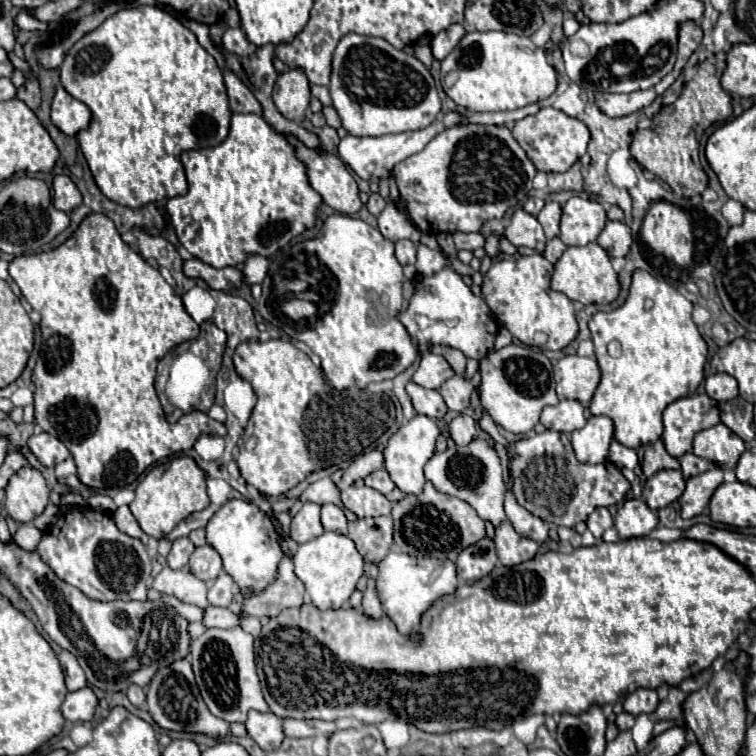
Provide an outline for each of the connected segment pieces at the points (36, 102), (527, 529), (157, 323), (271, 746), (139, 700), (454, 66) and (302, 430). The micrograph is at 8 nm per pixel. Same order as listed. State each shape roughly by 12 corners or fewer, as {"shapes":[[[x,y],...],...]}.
{"shapes":[[[36,78],[18,90],[20,98],[30,110],[40,106],[40,88]],[[510,482],[506,518],[514,530],[534,542],[548,538],[548,524],[514,502]],[[114,222],[10,262],[40,312],[34,422],[88,488],[200,434],[166,424],[156,364],[182,298]],[[248,712],[248,736],[262,750],[278,750],[284,740],[282,718]],[[130,686],[128,698],[136,708],[146,708],[146,692]],[[466,34],[442,88],[472,112],[516,110],[558,86],[546,52]],[[288,340],[244,342],[258,402],[242,478],[282,496],[350,462],[396,420],[390,396],[336,390]]]}

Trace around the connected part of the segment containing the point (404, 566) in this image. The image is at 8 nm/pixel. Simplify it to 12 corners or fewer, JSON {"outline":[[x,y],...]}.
{"outline":[[392,550],[376,592],[398,632],[458,588],[456,564]]}

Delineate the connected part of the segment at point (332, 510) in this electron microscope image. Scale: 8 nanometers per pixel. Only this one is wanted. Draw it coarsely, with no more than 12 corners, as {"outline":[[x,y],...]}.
{"outline":[[322,506],[324,530],[348,534],[348,520],[340,506]]}

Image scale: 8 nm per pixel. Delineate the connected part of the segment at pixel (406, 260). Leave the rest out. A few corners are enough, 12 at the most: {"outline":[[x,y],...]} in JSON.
{"outline":[[410,240],[396,242],[396,258],[404,264],[416,262],[416,246]]}

